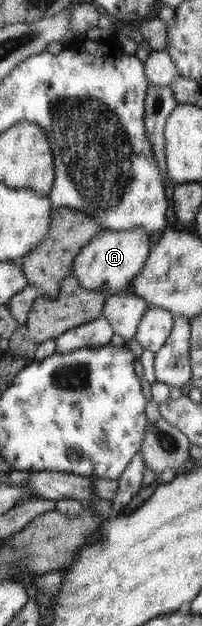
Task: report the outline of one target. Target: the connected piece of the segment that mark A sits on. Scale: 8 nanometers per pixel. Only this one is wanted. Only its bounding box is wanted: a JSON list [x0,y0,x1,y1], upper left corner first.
[72,228,151,296]

